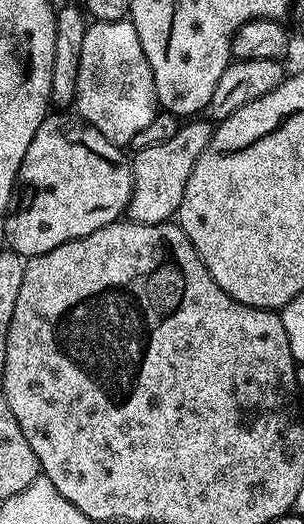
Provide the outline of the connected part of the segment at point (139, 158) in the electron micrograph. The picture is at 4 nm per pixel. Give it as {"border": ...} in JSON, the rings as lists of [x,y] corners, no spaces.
{"border":[[[198,117],[193,121],[183,122],[176,137],[160,145],[145,147],[143,151],[133,152],[134,192],[128,208],[129,218],[133,222],[156,225],[169,223],[177,216],[184,189],[188,185],[188,177],[192,177],[194,162],[200,157],[200,153],[204,153],[204,149],[210,146],[212,127],[205,118],[203,119]]]}

